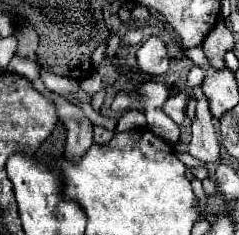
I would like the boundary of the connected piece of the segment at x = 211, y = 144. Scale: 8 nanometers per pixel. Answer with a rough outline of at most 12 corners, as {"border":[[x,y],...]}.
{"border":[[205,95],[197,101],[187,151],[219,159],[219,141]]}

